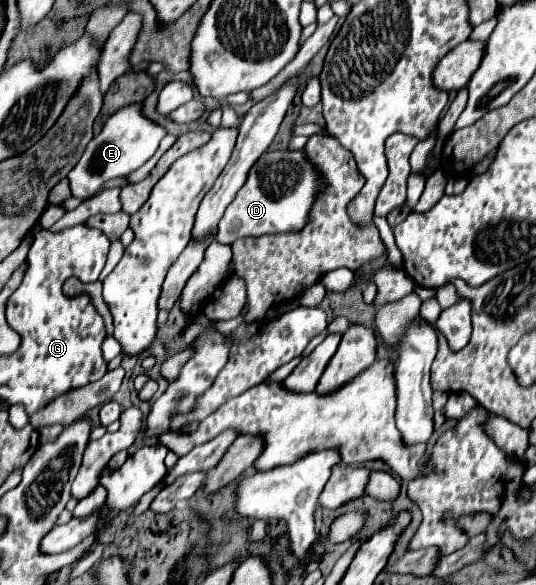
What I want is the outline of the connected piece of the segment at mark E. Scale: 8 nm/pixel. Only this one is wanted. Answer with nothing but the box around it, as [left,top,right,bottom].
[69,104,167,200]

